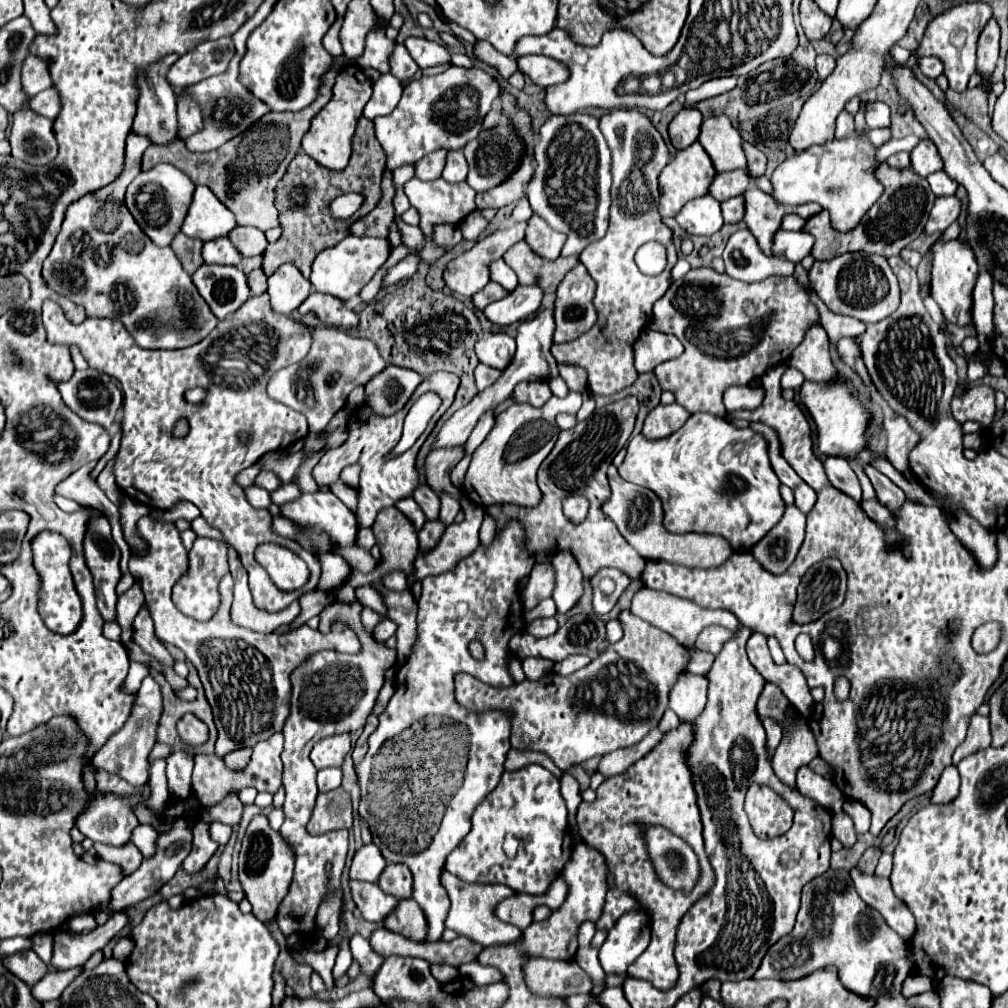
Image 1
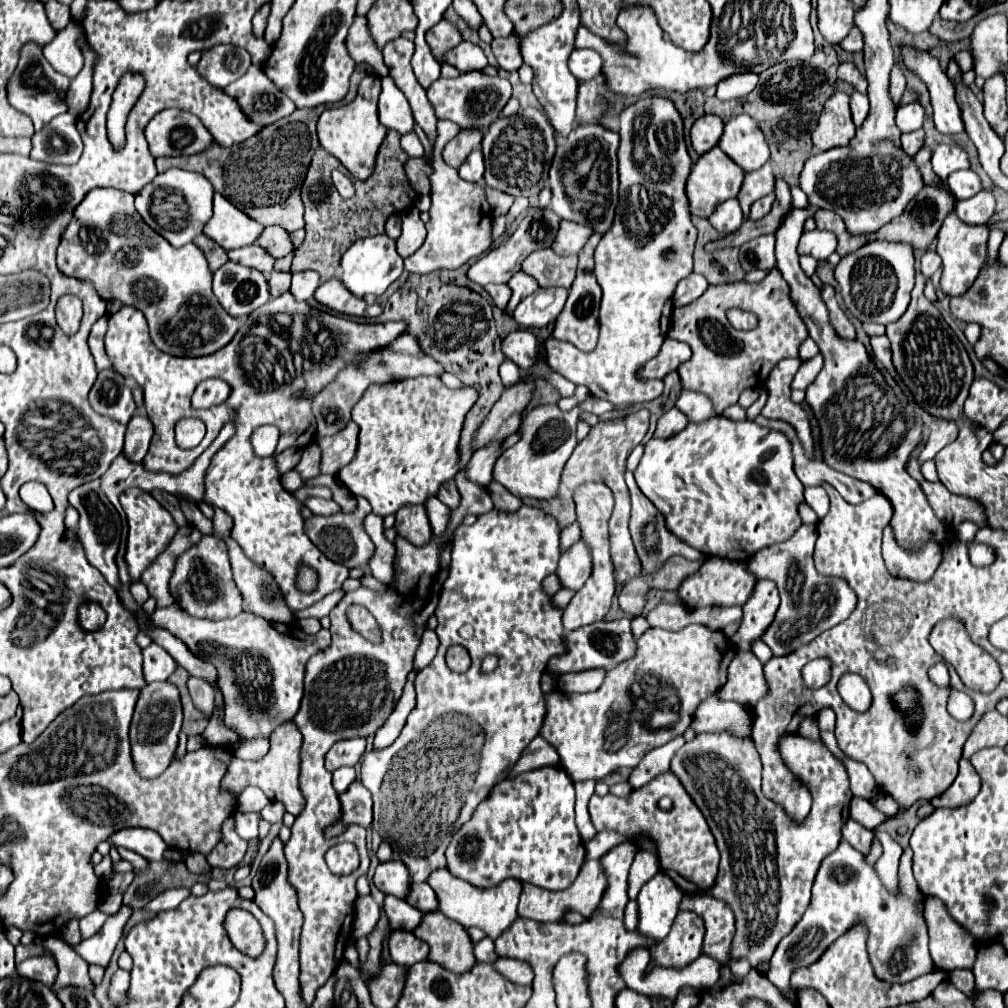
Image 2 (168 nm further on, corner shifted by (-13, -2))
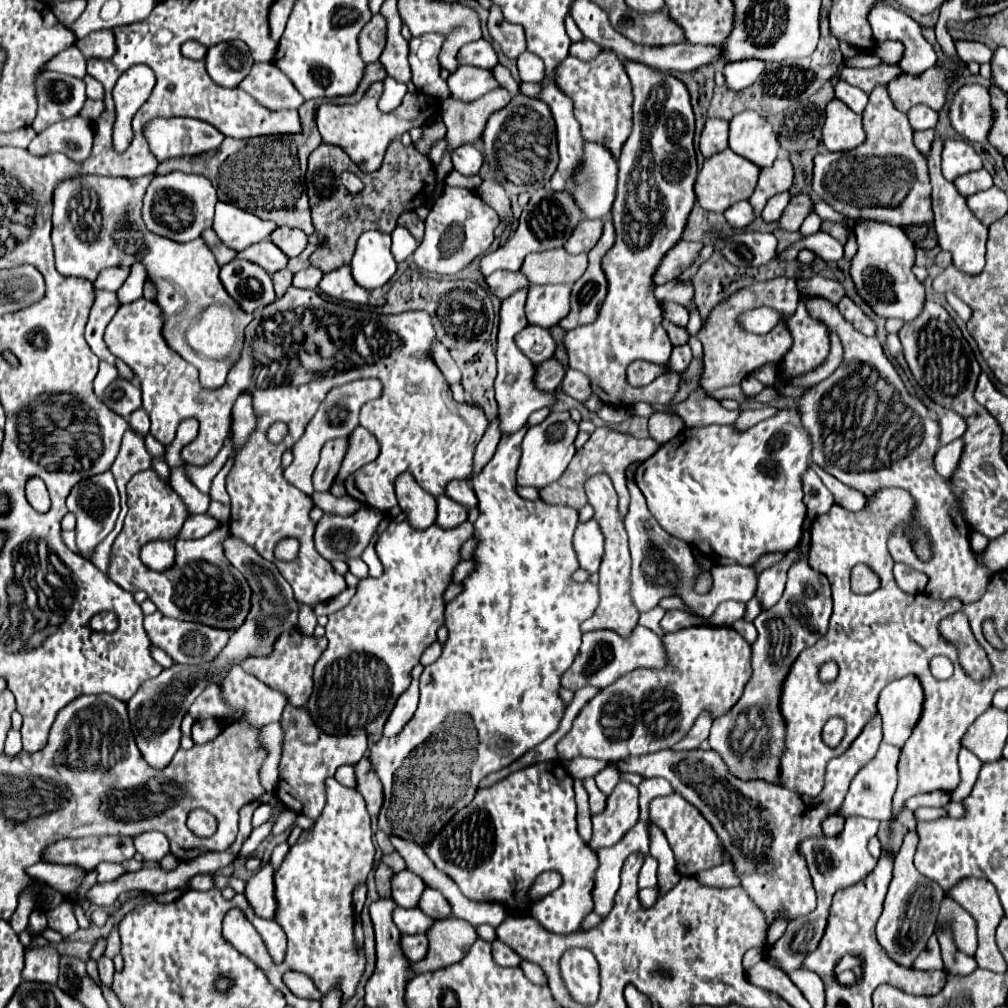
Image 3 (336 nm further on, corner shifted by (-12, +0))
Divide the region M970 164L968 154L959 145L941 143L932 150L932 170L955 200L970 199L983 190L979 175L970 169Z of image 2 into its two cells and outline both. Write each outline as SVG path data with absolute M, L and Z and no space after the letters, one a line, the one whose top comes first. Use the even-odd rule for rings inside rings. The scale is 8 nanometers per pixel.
M941 143L932 150L932 170L943 183L951 173L969 169L970 164L968 154L959 145Z
M970 168L951 173L944 185L954 195L955 200L970 199L983 190L983 185L977 173Z

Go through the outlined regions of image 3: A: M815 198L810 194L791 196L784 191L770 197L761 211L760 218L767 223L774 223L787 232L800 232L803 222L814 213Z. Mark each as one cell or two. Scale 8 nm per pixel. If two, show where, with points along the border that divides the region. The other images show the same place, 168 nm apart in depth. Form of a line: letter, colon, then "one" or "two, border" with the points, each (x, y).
A: two, border (792, 196), (784, 209), (777, 222)

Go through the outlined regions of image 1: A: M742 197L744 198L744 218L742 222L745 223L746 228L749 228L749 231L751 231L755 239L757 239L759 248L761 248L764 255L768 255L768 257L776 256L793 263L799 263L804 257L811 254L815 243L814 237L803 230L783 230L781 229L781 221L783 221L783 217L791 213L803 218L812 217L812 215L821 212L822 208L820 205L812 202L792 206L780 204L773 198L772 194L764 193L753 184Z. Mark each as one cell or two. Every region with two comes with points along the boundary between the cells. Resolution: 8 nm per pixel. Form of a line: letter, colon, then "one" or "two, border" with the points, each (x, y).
A: two, border (781, 229), (773, 236), (771, 241), (771, 251), (774, 255)

